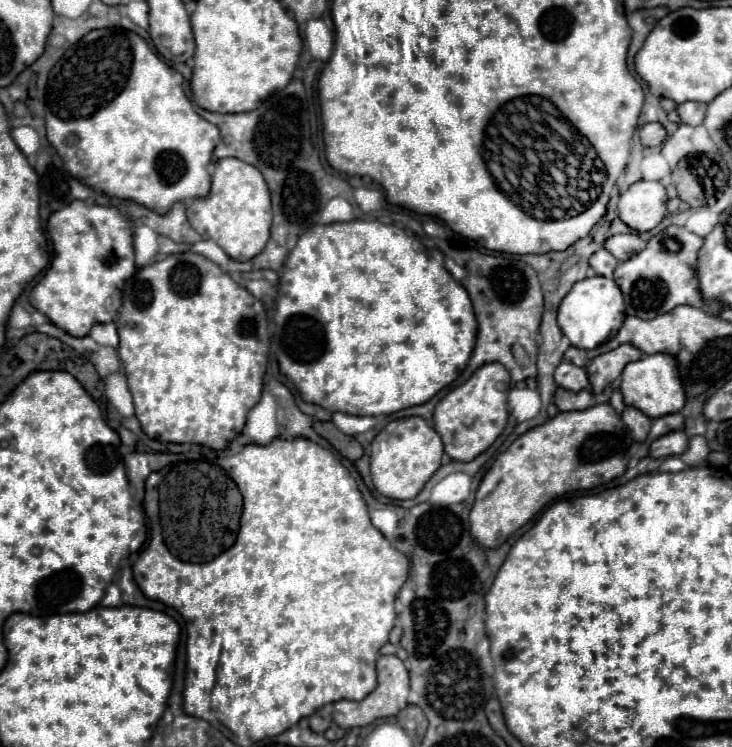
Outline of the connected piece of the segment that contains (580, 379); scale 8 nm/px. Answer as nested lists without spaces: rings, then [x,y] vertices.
[[[562,362],[556,372],[554,372],[554,380],[560,388],[568,388],[572,392],[590,388],[590,380],[588,380],[588,372],[584,368],[574,366],[572,362]]]

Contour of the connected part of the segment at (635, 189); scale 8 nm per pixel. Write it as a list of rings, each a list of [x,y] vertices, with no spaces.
[[[640,180],[632,184],[618,202],[618,216],[636,232],[656,228],[666,216],[666,190],[660,182]]]

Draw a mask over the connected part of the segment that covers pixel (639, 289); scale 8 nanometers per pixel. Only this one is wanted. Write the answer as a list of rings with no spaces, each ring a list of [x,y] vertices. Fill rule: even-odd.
[[[668,226],[666,230],[652,236],[642,252],[638,252],[626,262],[620,262],[614,276],[618,288],[624,290],[626,314],[642,320],[652,320],[660,314],[670,312],[674,306],[680,304],[708,306],[708,302],[700,292],[696,276],[698,252],[702,244],[704,244],[702,236],[696,236],[682,226]]]

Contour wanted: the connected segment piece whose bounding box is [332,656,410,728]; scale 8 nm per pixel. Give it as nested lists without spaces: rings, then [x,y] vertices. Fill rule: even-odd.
[[[380,656],[378,664],[378,686],[372,694],[368,694],[360,702],[350,702],[350,700],[340,700],[334,704],[332,718],[340,728],[354,728],[354,726],[366,726],[372,724],[376,718],[388,718],[396,716],[400,710],[408,706],[408,692],[410,692],[410,676],[404,666],[404,662],[398,656]]]

